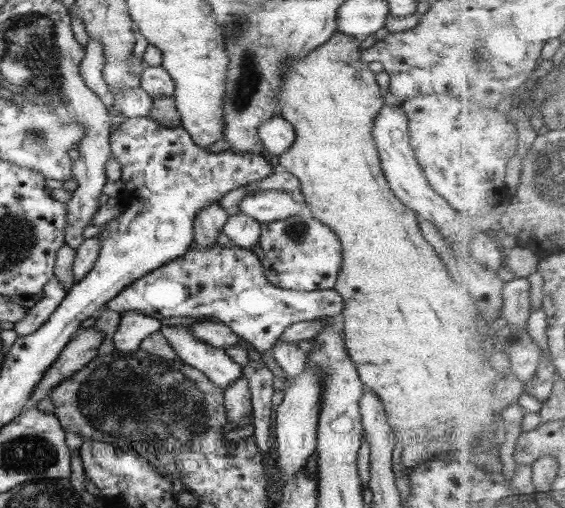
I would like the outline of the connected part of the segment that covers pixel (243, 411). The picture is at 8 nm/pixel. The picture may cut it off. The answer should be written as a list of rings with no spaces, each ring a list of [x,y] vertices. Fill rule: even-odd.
[[[245,375],[224,388],[224,407],[228,416],[228,422],[235,422],[237,427],[252,424],[252,400],[249,381]]]

